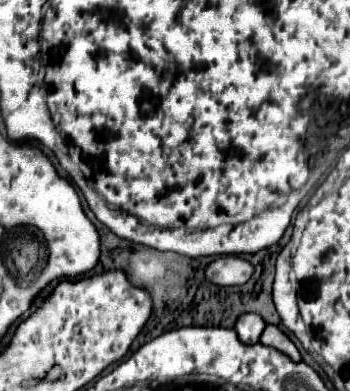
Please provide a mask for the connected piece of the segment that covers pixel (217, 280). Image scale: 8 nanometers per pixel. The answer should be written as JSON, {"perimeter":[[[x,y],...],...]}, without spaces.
{"perimeter":[[[220,256],[206,268],[206,278],[218,286],[246,284],[254,274],[254,266],[240,256]]]}

